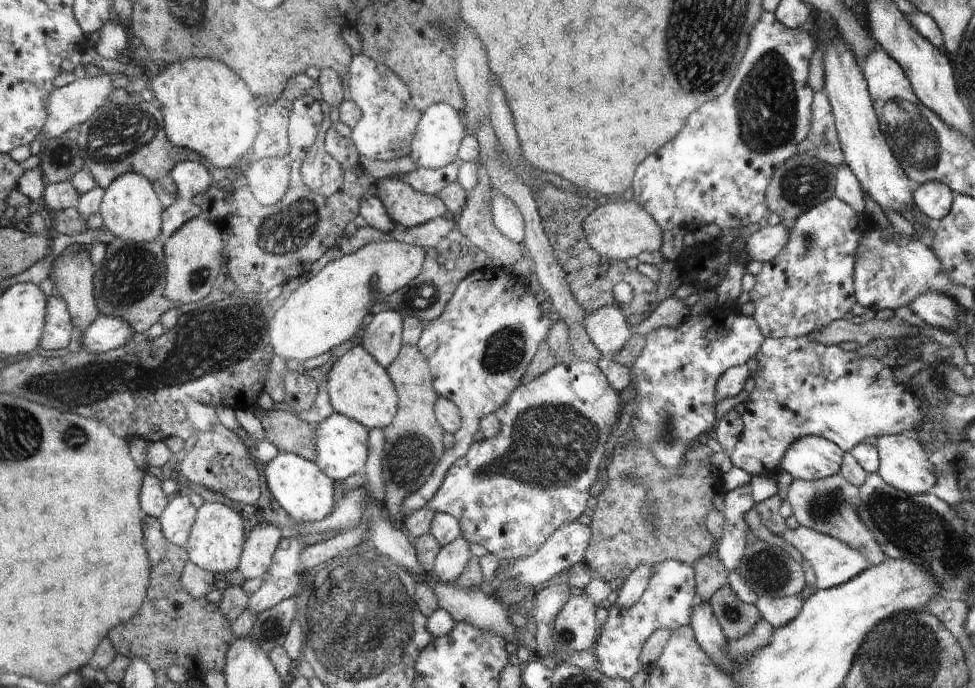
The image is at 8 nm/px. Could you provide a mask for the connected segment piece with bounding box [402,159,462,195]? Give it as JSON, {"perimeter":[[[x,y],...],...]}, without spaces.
{"perimeter":[[[457,159],[454,163],[440,169],[417,167],[404,175],[402,181],[424,195],[437,195],[445,185],[455,183],[461,164],[462,160]]]}

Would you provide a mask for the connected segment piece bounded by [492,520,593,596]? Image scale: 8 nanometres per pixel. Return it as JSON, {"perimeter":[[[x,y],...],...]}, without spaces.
{"perimeter":[[[578,520],[565,523],[563,527],[560,527],[535,554],[531,555],[530,557],[525,557],[524,559],[519,558],[518,560],[512,562],[502,561],[501,566],[499,566],[496,571],[495,580],[492,582],[492,589],[495,589],[496,594],[500,596],[500,594],[497,592],[497,588],[500,585],[505,585],[512,579],[518,580],[523,584],[532,584],[532,587],[540,588],[541,586],[548,584],[550,581],[560,578],[560,576],[564,572],[568,571],[573,565],[582,563],[586,560],[586,553],[589,545],[591,544],[592,536],[593,533],[591,532],[591,527],[580,524]]]}

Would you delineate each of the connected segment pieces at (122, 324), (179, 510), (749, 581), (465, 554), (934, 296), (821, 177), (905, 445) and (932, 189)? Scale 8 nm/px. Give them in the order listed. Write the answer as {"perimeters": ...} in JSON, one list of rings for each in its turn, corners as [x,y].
{"perimeters":[[[[102,314],[88,331],[79,335],[82,339],[82,348],[98,353],[123,348],[134,334],[136,332],[129,321]]],[[[187,492],[172,500],[160,518],[168,541],[186,550],[199,514],[199,509],[189,497]]],[[[758,504],[745,515],[745,522],[748,524],[751,537],[748,539],[747,548],[743,553],[740,563],[734,570],[744,580],[744,583],[758,596],[782,597],[795,596],[805,588],[806,580],[800,559],[798,556],[780,544],[778,536],[762,523],[757,510]]],[[[459,537],[448,545],[442,546],[435,557],[432,576],[444,584],[456,584],[470,563],[470,552],[466,540]]],[[[924,293],[912,300],[908,307],[928,325],[944,331],[955,332],[958,329],[958,306],[952,297],[943,293]]],[[[804,152],[797,153],[784,162],[770,178],[767,187],[768,210],[780,217],[782,225],[792,227],[804,212],[811,211],[835,195],[836,172],[836,167],[823,164],[816,157],[810,158]]],[[[913,434],[883,435],[875,445],[879,452],[880,479],[896,491],[908,495],[929,493],[937,482],[933,461]]],[[[927,181],[917,186],[915,202],[920,212],[932,220],[940,220],[951,213],[954,194],[942,182]]]]}

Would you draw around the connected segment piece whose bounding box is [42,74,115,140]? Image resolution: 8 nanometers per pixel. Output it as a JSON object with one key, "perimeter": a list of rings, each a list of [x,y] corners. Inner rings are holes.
{"perimeter":[[[109,74],[95,78],[85,76],[57,89],[49,101],[49,120],[42,140],[60,138],[62,134],[69,133],[72,128],[77,129],[92,119],[92,116],[95,116],[95,113],[109,102],[108,96],[115,90],[113,80],[114,77]]]}

